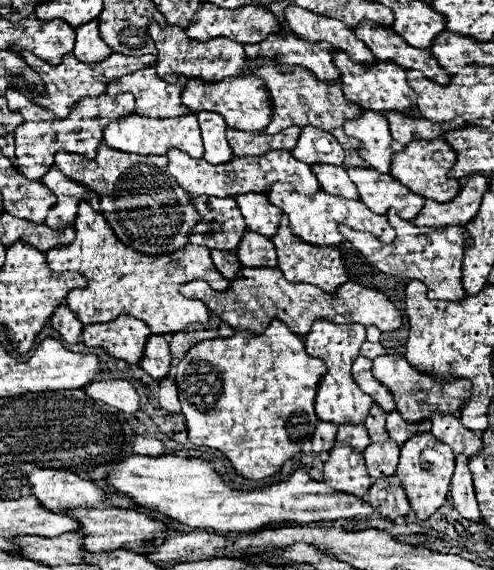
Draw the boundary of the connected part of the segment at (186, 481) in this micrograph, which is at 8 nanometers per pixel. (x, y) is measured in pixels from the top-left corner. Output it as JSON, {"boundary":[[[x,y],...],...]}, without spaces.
{"boundary":[[[129,455],[115,465],[109,473],[109,483],[115,491],[129,495],[137,505],[157,509],[163,515],[177,519],[191,529],[211,529],[219,533],[253,531],[275,521],[293,521],[299,525],[369,517],[375,509],[357,495],[329,491],[327,483],[309,477],[305,467],[299,467],[289,479],[267,485],[263,491],[241,491],[229,489],[223,477],[215,471],[213,461],[203,457],[145,457]]]}

